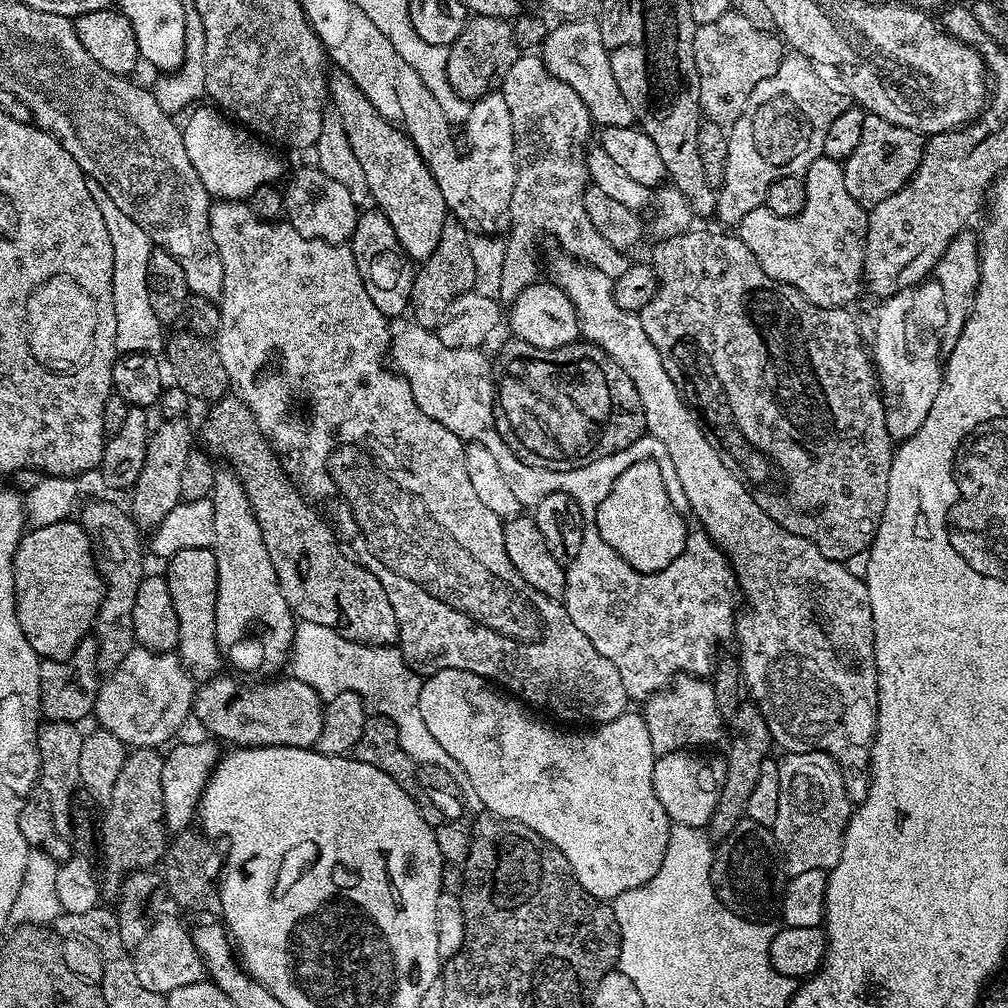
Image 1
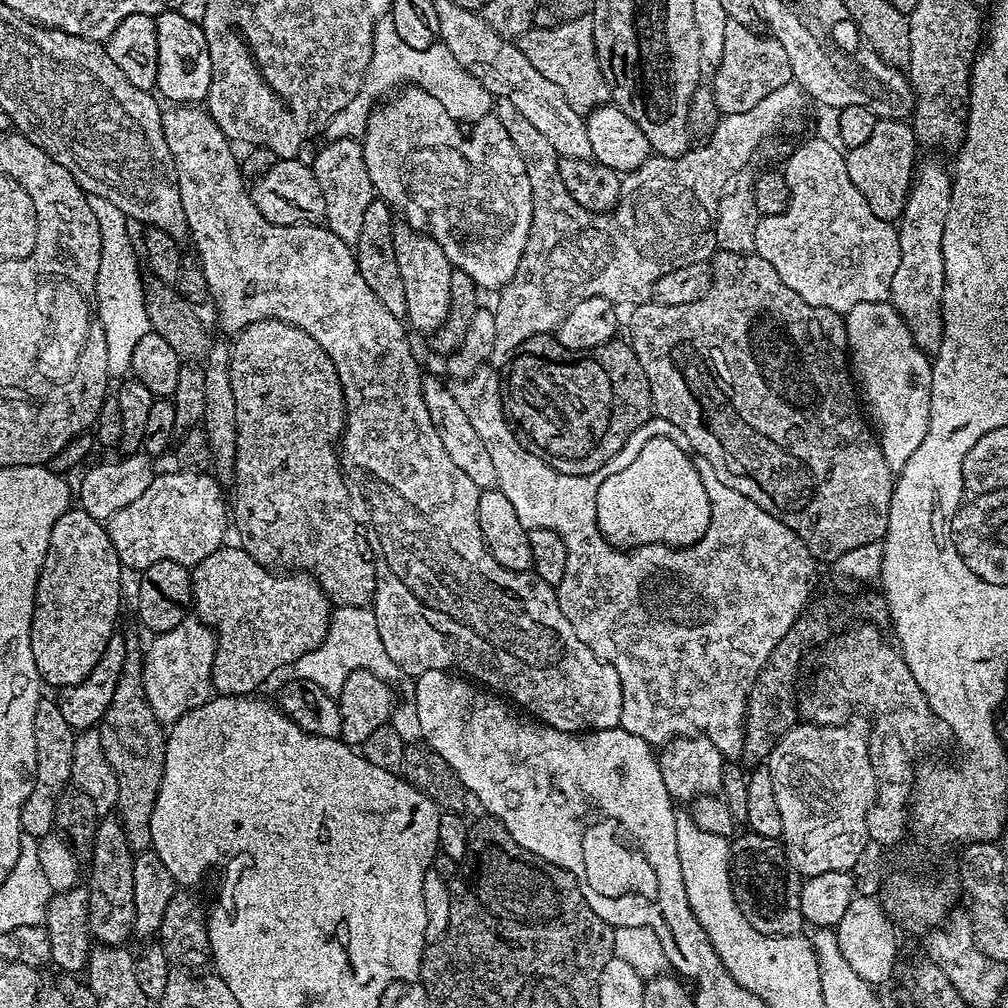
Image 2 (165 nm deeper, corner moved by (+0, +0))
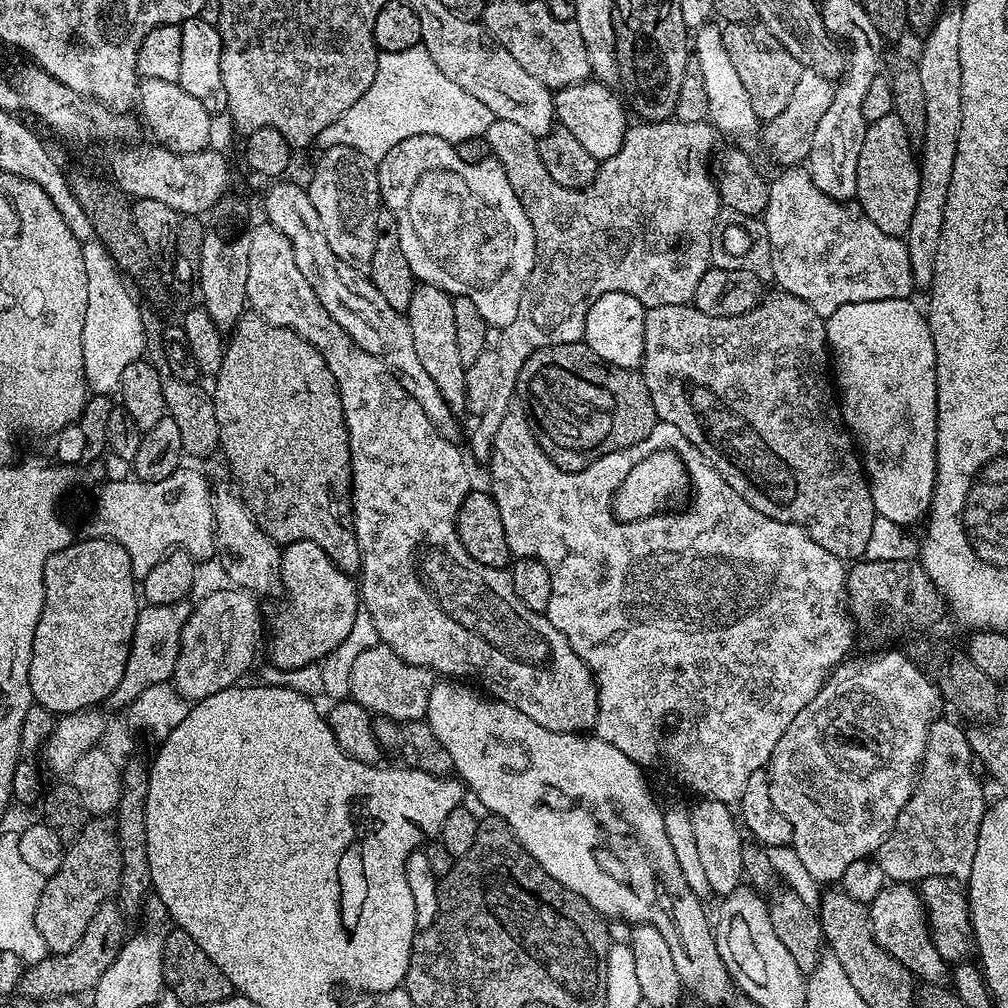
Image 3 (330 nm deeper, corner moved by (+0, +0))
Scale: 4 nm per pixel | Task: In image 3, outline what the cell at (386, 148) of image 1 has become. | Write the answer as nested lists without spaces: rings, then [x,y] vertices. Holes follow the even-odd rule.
[[[417,283],[412,289],[406,317],[410,324],[411,337],[414,338],[415,353],[418,354],[423,369],[430,374],[431,380],[441,390],[450,410],[457,414],[463,413],[468,407],[466,374],[458,358],[458,329],[454,327],[452,297],[438,286]]]

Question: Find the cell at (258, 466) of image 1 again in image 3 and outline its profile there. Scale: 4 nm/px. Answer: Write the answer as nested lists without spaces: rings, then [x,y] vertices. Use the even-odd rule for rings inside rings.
[[[245,314],[240,317],[236,327],[230,333],[230,339],[225,343],[222,366],[214,377],[213,384],[216,385],[210,388],[210,395],[214,402],[214,414],[218,414],[219,451],[224,452],[225,458],[228,459],[228,468],[232,471],[233,478],[236,479],[237,486],[235,487],[238,489],[238,495],[248,508],[248,513],[256,519],[256,525],[274,543],[281,546],[293,544],[299,540],[314,542],[314,546],[322,546],[322,550],[330,554],[330,558],[343,572],[359,573],[360,547],[356,537],[356,527],[352,521],[352,502],[349,499],[352,494],[352,455],[348,445],[348,427],[344,421],[344,411],[338,394],[338,386],[334,382],[334,374],[326,366],[320,351],[309,340],[302,339],[297,332],[291,332],[288,328],[280,328],[277,324],[266,322],[261,316]]]

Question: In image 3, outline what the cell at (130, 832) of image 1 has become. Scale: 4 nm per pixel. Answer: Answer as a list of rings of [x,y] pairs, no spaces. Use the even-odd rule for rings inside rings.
[[[119,903],[101,904],[94,918],[90,918],[86,934],[78,938],[75,946],[59,954],[48,954],[44,959],[25,967],[18,985],[19,995],[29,1000],[46,1000],[54,996],[80,996],[85,994],[84,992],[91,993],[125,944],[124,923],[126,917],[121,912]]]

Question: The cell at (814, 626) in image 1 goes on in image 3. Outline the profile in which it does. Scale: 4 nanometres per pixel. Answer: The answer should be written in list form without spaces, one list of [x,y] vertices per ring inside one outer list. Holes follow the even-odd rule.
[[[941,718],[933,722],[928,731],[924,760],[920,764],[918,786],[912,789],[912,797],[906,802],[894,830],[884,840],[884,845],[874,854],[889,881],[912,884],[931,876],[949,876],[957,882],[967,882],[974,866],[974,850],[978,846],[978,830],[986,811],[984,788],[972,769],[974,757],[968,744],[968,733],[955,724],[955,719]]]

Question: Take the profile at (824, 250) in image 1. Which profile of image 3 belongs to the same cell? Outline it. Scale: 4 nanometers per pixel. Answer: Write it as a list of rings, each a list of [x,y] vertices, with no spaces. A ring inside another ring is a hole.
[[[788,166],[783,169],[784,172],[775,181],[774,179],[768,186],[768,205],[763,214],[764,225],[766,226],[766,234],[770,238],[770,250],[772,251],[772,274],[777,284],[783,291],[794,294],[798,298],[802,298],[802,302],[806,302],[819,316],[827,318],[830,314],[834,314],[834,310],[838,310],[838,306],[846,306],[850,302],[868,302],[881,301],[884,298],[898,298],[899,300],[909,299],[915,291],[912,271],[910,270],[910,258],[908,245],[904,243],[901,237],[888,235],[883,233],[881,229],[873,221],[870,220],[863,210],[855,203],[841,202],[830,198],[826,194],[822,194],[822,190],[818,190],[818,186],[814,186],[814,182],[810,178],[810,174],[803,167]]]

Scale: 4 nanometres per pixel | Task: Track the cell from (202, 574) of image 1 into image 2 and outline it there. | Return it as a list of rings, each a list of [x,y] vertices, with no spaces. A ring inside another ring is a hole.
[[[221,546],[214,554],[206,554],[192,569],[192,608],[197,620],[216,634],[216,653],[212,667],[212,686],[222,696],[251,696],[279,668],[295,665],[302,654],[314,650],[328,633],[328,618],[333,605],[316,579],[306,572],[281,574],[263,568],[244,548]]]

